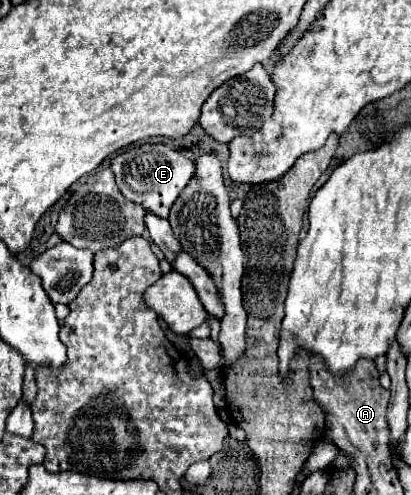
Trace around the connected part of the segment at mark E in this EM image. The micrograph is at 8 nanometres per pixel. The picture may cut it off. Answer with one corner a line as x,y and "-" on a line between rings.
137,145
137,147
129,147
121,153
117,153
111,159
111,169
115,173
115,181
119,191
133,203
141,205
145,211
159,215
163,219
167,219
171,205
175,203
175,199
179,197
179,193
185,189
185,185
189,183
189,179
193,177
193,159
187,159
185,155
181,155
179,151
167,147
167,145

